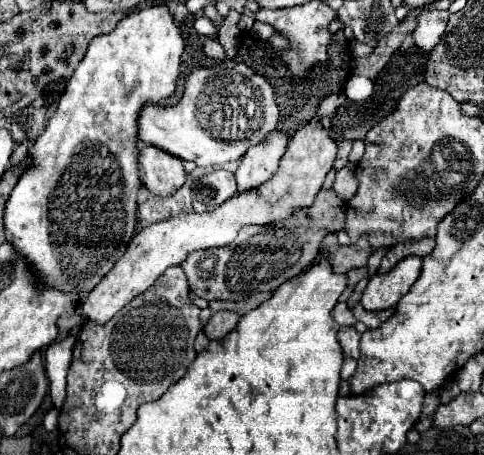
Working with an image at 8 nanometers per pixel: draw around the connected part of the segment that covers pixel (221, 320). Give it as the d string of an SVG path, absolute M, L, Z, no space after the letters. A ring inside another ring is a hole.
M215 312L211 316L211 320L207 322L207 326L203 328L203 332L211 340L219 340L219 338L229 334L237 326L239 318L241 318L241 314L237 314L237 312Z

